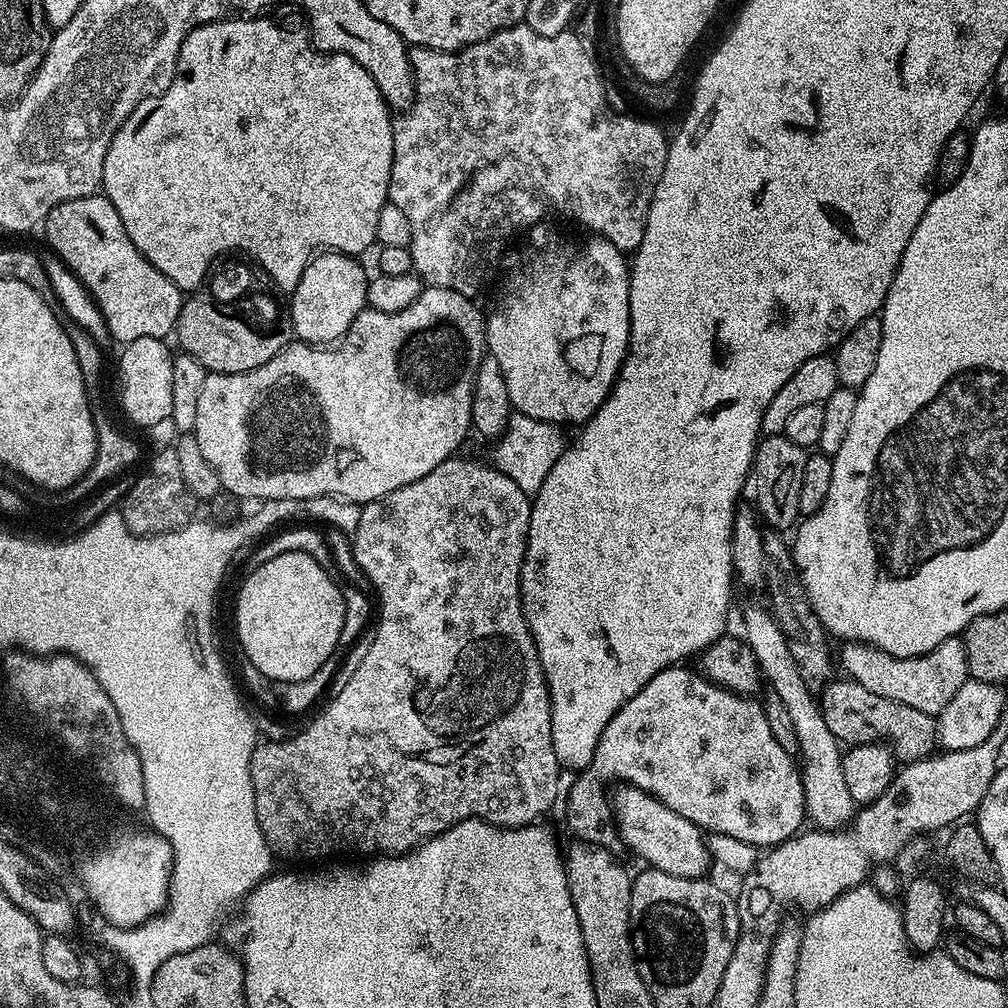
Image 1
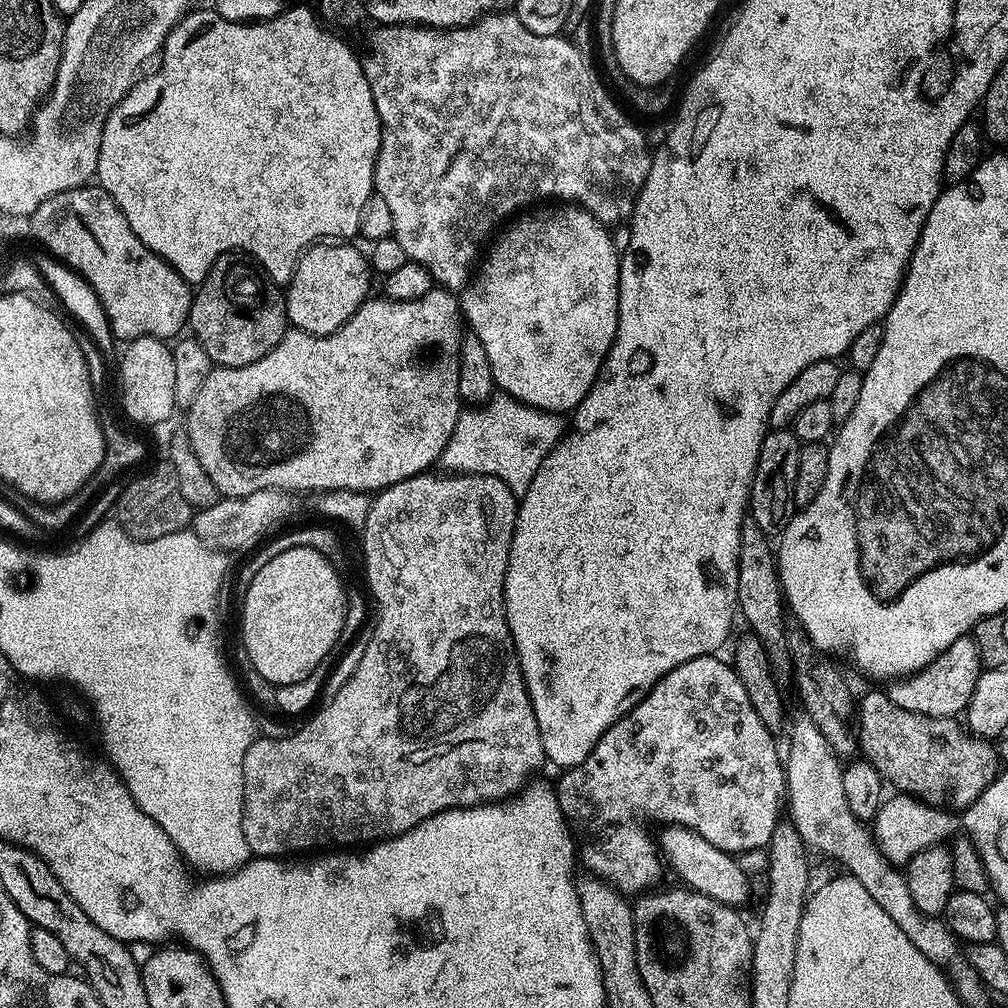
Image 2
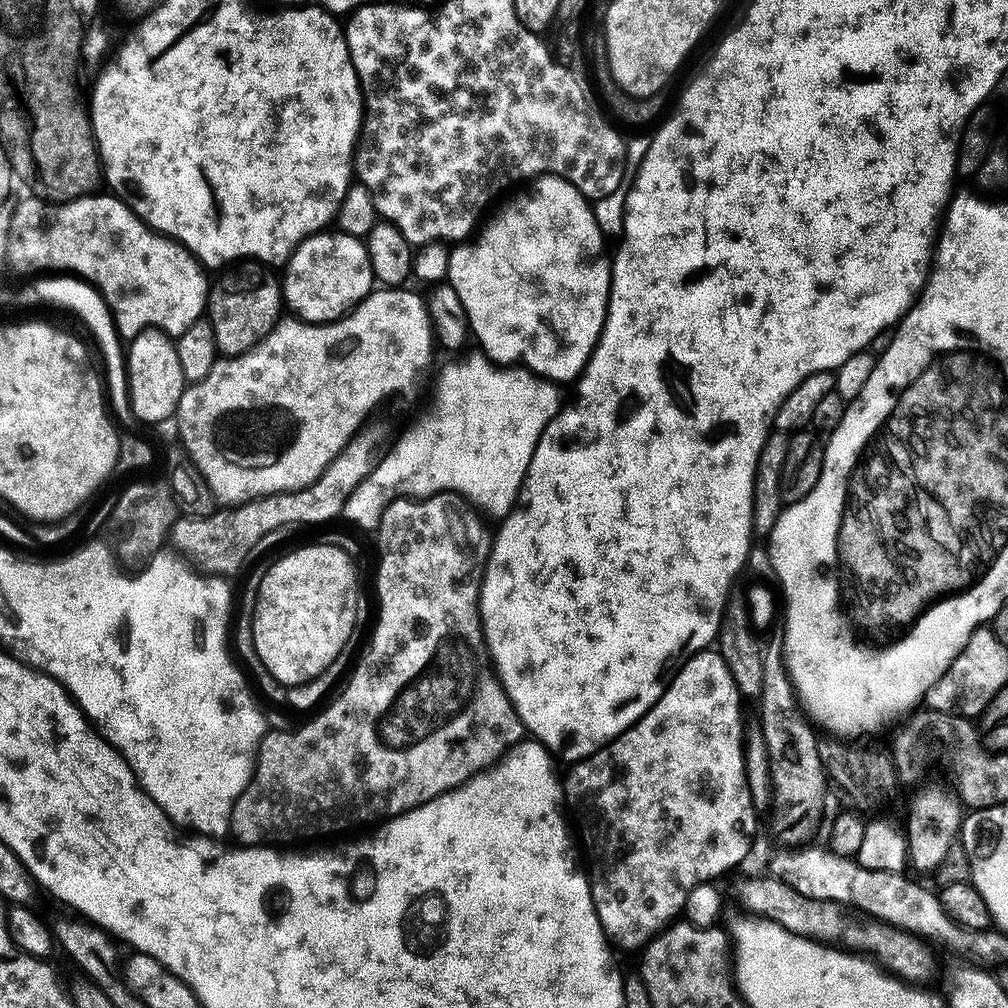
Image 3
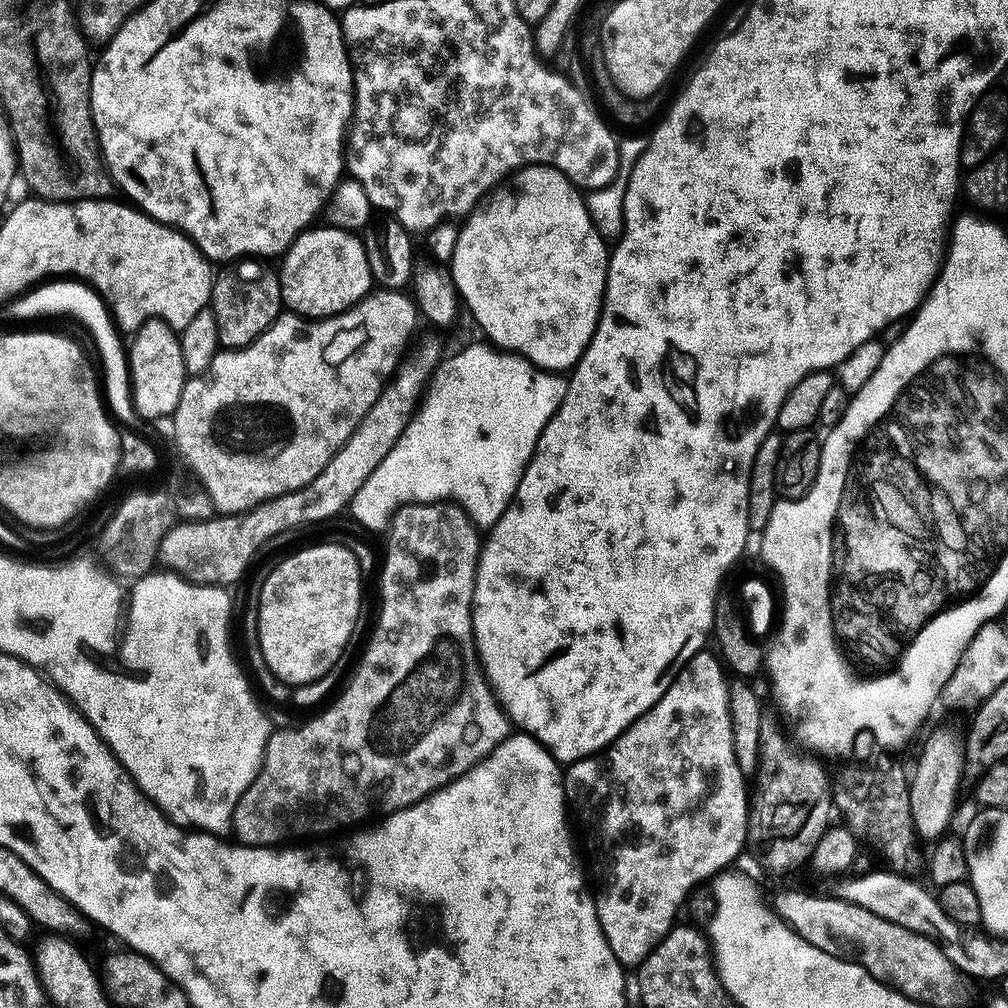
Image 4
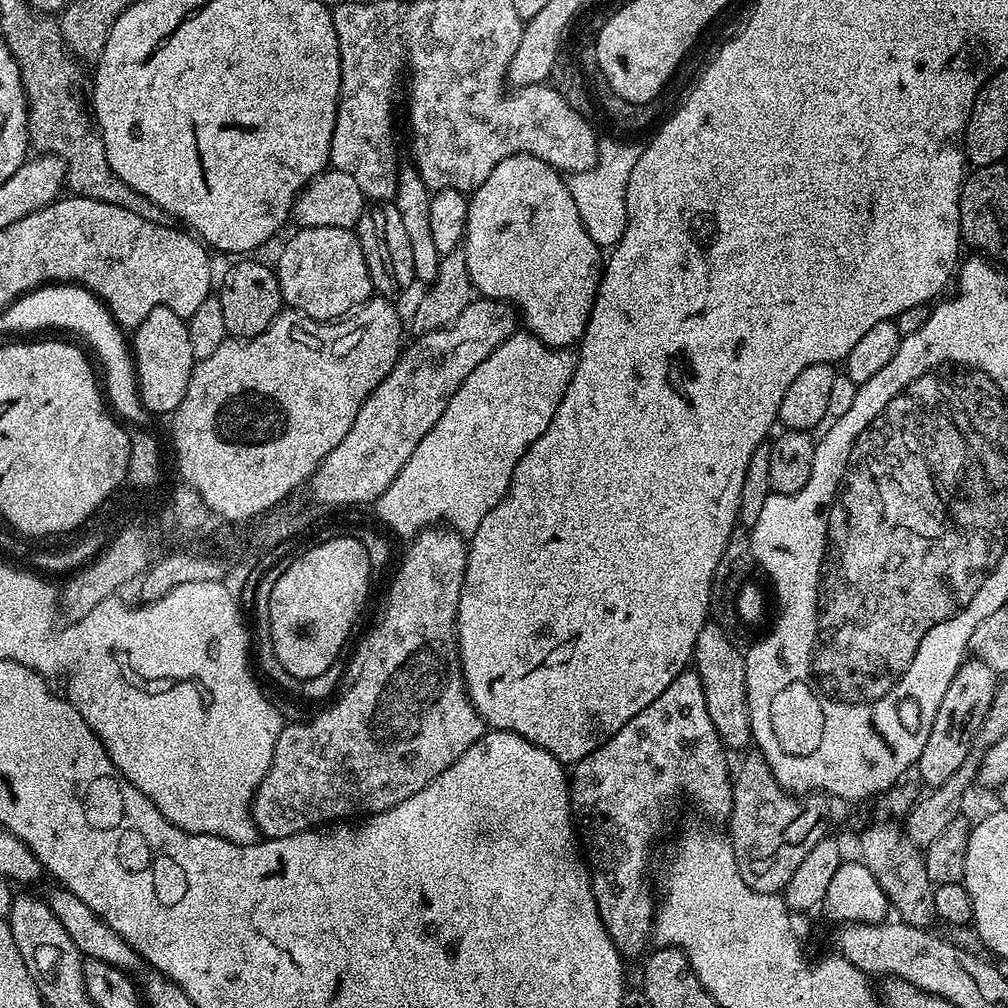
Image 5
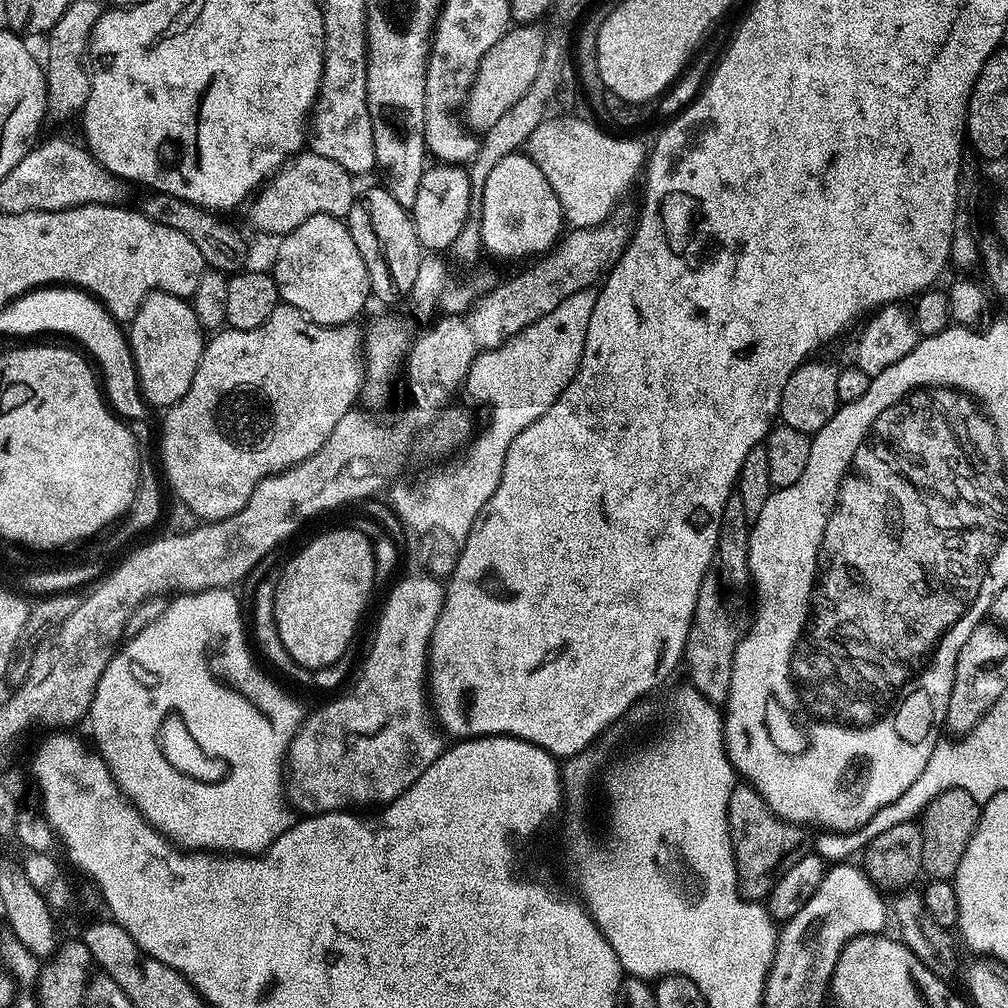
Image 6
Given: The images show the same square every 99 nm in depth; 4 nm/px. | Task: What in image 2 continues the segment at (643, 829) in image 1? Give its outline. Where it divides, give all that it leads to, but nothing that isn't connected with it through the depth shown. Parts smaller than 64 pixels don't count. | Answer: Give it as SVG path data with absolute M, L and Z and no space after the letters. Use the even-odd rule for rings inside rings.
M668 826L658 838L666 864L681 876L683 883L693 892L701 892L723 904L741 906L748 900L748 883L750 877L740 868L740 861L735 855L723 852L706 842L696 832L679 826Z

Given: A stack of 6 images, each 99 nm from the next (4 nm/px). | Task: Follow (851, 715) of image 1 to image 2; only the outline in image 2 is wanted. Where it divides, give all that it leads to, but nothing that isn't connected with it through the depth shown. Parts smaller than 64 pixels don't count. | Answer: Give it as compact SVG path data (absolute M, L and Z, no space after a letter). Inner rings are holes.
M883 691L866 693L860 704L859 751L868 752L864 753L867 759L887 783L889 780L893 784L897 793L908 793L928 805L943 806L948 810L970 807L998 775L996 752L992 747L989 741L973 736L959 719L902 710L902 706L894 706Z

